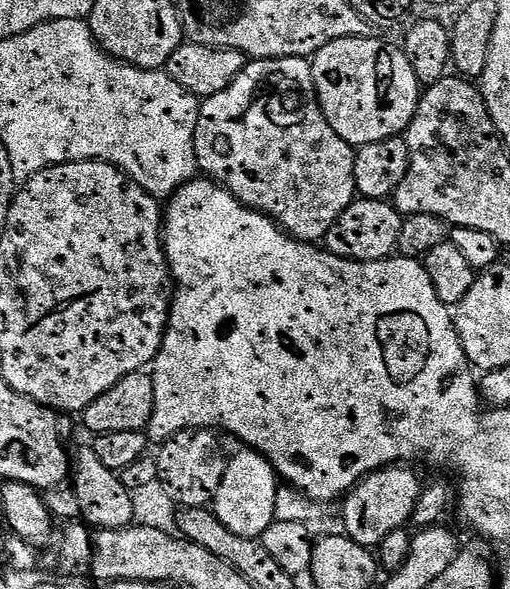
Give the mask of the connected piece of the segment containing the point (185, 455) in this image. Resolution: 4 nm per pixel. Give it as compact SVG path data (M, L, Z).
M208 427L184 429L180 433L173 433L163 442L164 446L156 457L155 476L167 484L177 506L211 502L222 483L226 457L225 454L220 454L220 445L212 433L215 432Z

